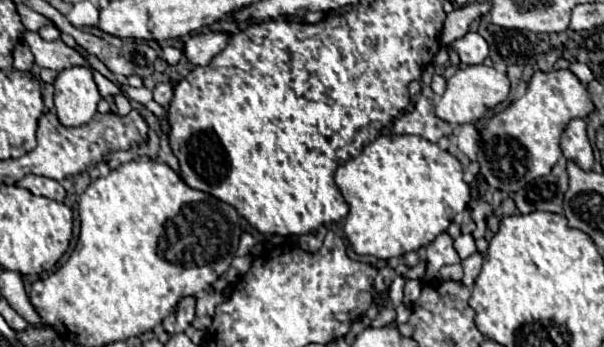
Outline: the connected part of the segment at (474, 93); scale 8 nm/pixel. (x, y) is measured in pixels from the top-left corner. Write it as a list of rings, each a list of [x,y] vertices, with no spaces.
[[[471,65],[459,69],[449,81],[443,97],[435,105],[435,115],[451,125],[475,123],[485,117],[485,113],[509,97],[509,79],[505,73],[499,73],[495,67]]]

